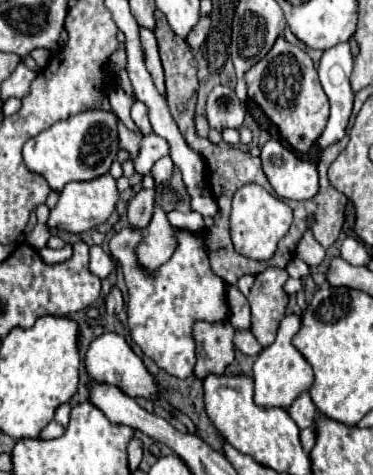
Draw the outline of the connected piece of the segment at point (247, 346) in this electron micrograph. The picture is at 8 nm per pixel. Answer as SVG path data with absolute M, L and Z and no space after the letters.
M235 331L233 345L243 353L243 355L257 355L261 351L261 345L253 337L251 331Z

